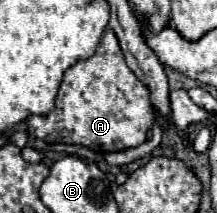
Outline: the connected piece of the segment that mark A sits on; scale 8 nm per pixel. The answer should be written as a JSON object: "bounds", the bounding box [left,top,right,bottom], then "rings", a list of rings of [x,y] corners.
{"bounds":[27,29,155,153],"rings":[[[111,29],[103,31],[97,51],[91,59],[75,63],[67,69],[59,87],[55,109],[47,115],[27,119],[29,135],[45,143],[73,143],[99,153],[123,151],[137,147],[147,139],[147,131],[155,123],[155,113],[149,103],[147,87],[127,67]]]}

